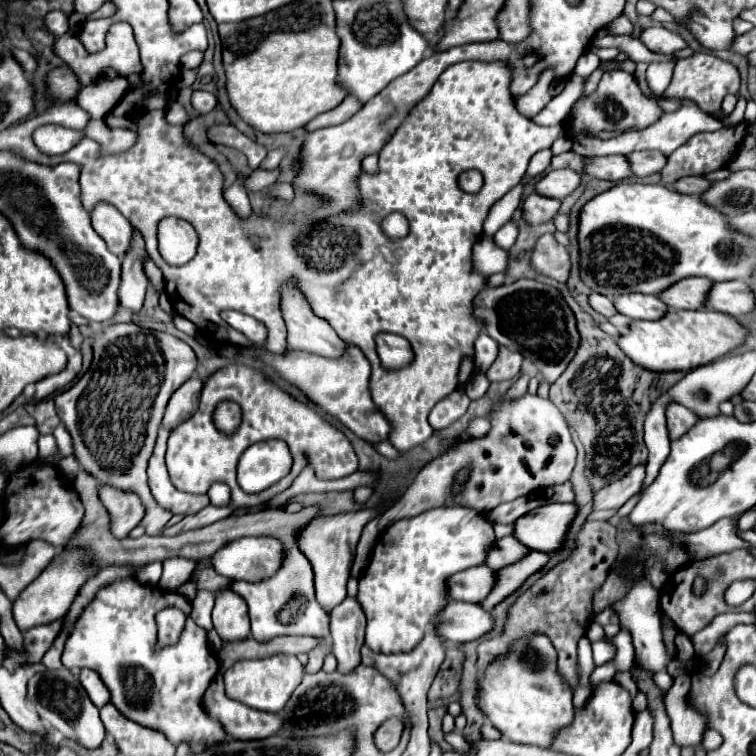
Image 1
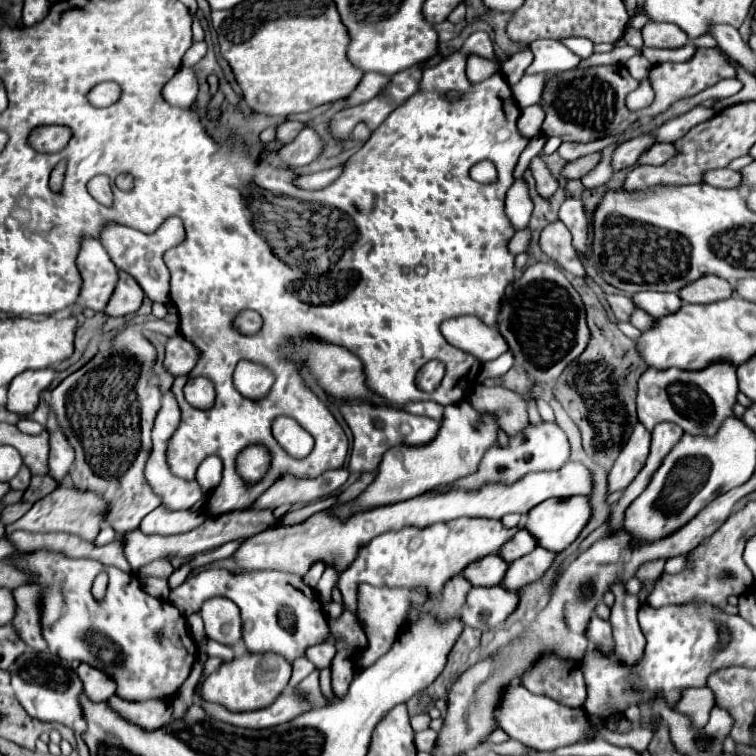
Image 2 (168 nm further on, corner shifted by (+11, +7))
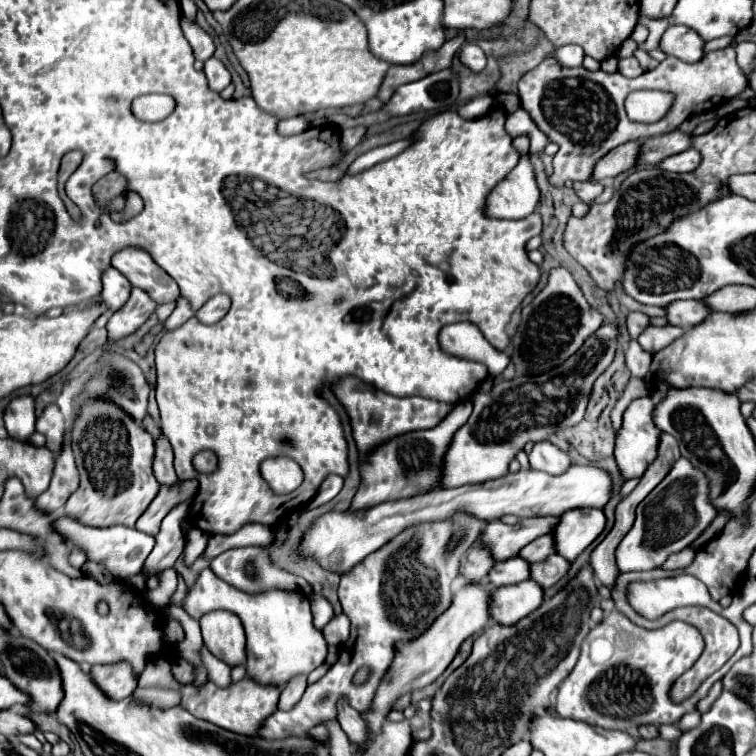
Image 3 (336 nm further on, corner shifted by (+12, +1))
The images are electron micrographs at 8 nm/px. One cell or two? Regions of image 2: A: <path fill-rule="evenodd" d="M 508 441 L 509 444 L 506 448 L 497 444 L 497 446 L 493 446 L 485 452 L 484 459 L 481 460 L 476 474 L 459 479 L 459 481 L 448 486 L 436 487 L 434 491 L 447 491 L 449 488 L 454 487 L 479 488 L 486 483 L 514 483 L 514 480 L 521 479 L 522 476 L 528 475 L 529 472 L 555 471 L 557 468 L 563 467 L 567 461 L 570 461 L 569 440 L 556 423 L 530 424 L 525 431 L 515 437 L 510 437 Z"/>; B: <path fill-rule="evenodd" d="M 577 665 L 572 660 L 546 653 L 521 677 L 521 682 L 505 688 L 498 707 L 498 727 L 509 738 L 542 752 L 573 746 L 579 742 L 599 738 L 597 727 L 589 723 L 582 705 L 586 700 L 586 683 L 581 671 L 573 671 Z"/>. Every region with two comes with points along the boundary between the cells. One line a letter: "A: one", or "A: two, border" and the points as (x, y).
A: one
B: two, border (519, 683), (531, 692), (544, 695), (562, 705), (581, 707)

